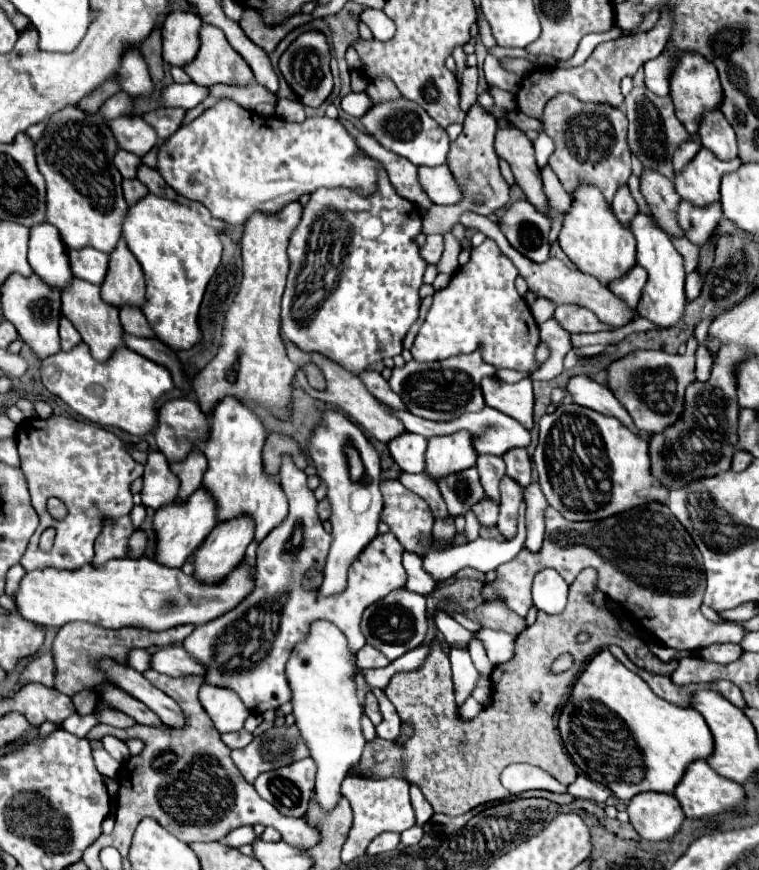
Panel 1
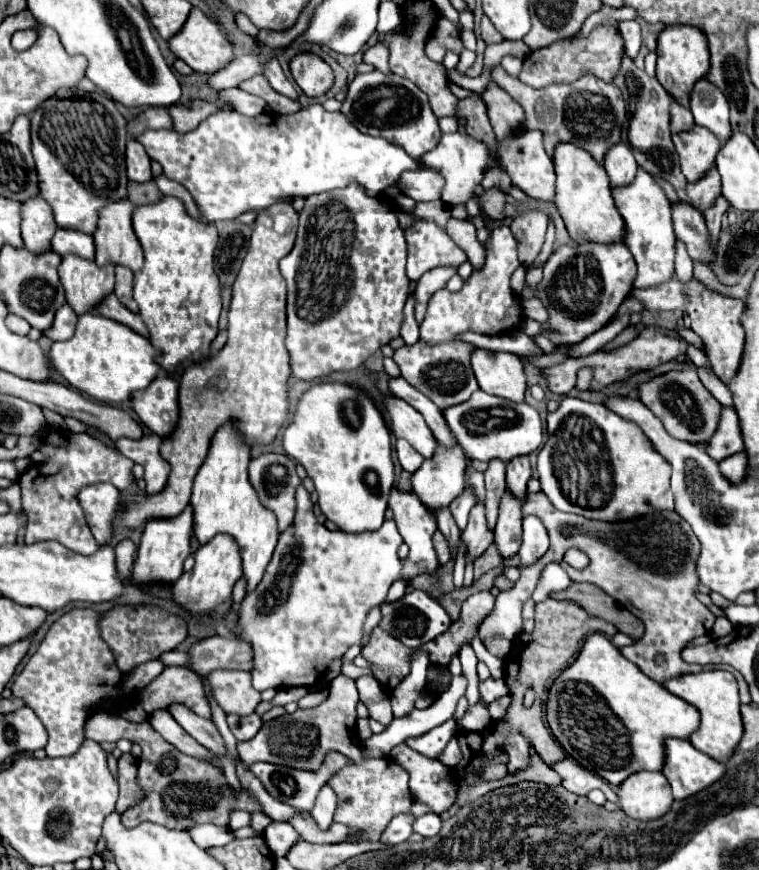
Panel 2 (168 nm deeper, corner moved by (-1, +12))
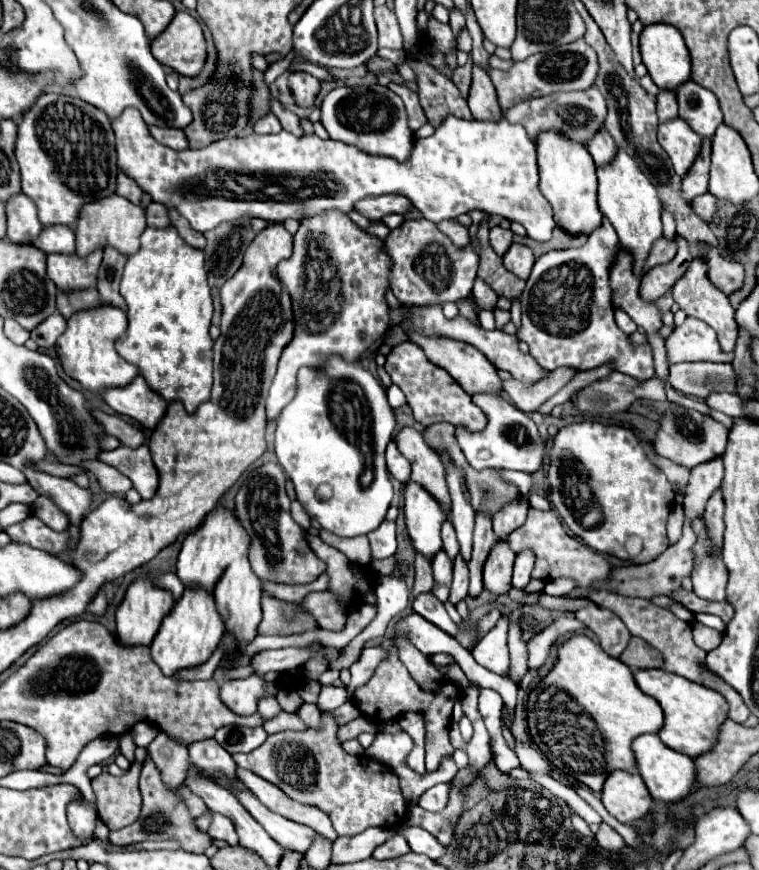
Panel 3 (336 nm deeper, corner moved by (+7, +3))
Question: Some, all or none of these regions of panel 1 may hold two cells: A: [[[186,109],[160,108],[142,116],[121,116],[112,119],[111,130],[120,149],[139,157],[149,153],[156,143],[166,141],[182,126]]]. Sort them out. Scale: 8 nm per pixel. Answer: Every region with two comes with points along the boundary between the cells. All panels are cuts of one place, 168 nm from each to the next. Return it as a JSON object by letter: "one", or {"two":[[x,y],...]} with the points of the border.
{"A":{"two":[[142,118],[154,130],[159,141]]}}

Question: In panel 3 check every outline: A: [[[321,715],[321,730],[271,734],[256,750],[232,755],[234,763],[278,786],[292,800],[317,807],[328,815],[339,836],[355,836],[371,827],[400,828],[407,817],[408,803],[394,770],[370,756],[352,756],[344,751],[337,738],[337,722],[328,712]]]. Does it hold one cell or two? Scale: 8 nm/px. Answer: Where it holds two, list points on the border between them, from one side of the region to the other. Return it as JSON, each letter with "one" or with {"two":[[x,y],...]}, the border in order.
{"A":"one"}

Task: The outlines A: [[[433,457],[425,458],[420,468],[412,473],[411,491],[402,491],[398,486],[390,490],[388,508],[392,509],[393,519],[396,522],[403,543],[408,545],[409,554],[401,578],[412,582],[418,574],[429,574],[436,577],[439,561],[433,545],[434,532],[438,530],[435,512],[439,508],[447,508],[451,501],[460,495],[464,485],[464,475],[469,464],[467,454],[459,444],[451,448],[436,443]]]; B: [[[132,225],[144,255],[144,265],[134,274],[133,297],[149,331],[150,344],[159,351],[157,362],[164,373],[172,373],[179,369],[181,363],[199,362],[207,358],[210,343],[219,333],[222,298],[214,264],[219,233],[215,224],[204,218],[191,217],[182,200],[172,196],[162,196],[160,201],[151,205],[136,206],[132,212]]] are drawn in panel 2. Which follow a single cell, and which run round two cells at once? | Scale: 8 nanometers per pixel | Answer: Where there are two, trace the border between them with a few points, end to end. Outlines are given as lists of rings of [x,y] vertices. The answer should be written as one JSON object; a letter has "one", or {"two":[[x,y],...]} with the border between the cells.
{"A":{"two":[[413,489],[418,498],[434,512]]},"B":"one"}

